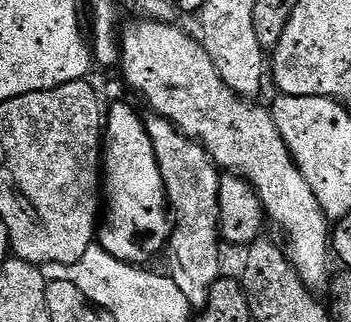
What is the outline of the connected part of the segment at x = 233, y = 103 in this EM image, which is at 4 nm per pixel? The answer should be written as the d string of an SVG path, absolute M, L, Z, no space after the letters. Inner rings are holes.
M140 18L134 22L136 24L129 25L124 32L122 29L119 50L121 69L123 68L123 76L127 79L128 86L137 95L143 96L144 102L151 107L150 111L154 115L164 116L188 140L199 143L214 160L216 168L224 173L240 176L259 193L259 206L263 209L266 219L270 223L272 220L291 239L289 255L297 274L312 290L318 290L323 283L324 287L332 275L331 233L333 228L317 202L317 194L313 194L309 182L295 165L291 152L285 146L285 138L281 138L270 111L266 107L262 108L261 105L255 104L259 102L252 102L250 99L237 95L233 90L229 90L229 86L225 86L221 76L217 74L217 68L213 66L213 58L209 58L202 43L194 35L193 37L186 36L174 23L161 24Z

